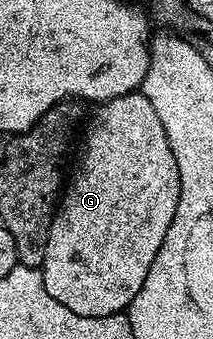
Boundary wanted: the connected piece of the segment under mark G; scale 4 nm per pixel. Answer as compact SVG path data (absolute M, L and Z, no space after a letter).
M138 91L136 93L128 93L127 95L119 95L115 99L98 104L97 109L93 113L93 118L89 121L89 130L85 133L85 150L81 153L81 162L77 165L77 170L72 170L71 176L68 178L67 184L63 189L63 196L58 204L57 213L53 216L51 223L51 235L47 235L47 255L45 262L41 265L40 271L43 275L43 283L47 287L47 295L51 295L51 299L55 299L59 303L63 303L63 307L75 311L75 315L83 315L84 317L102 317L103 315L115 315L116 313L125 313L129 308L129 304L135 299L135 295L139 295L139 287L143 287L143 279L147 279L147 271L151 271L151 263L155 263L155 255L159 255L159 247L163 247L163 238L167 236L167 227L171 227L171 219L175 219L175 207L179 207L179 167L175 163L175 155L171 151L171 143L167 143L167 131L163 131L163 123L159 123L159 115L155 115L155 107L151 107L151 99L147 99L144 93Z

